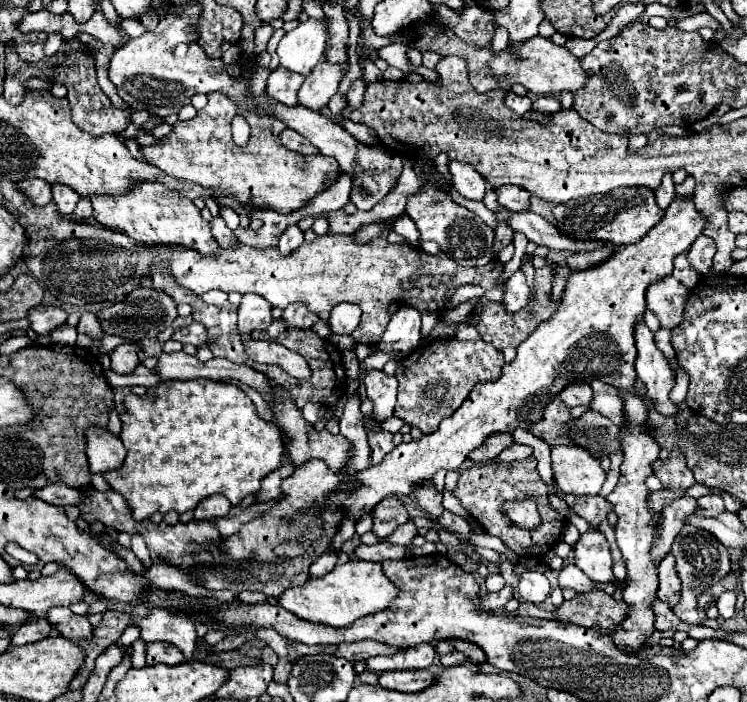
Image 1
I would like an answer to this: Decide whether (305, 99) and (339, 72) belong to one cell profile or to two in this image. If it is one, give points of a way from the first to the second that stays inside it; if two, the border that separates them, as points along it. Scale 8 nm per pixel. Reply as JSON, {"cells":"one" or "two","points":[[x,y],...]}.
{"cells":"one","points":[[324,91]]}

